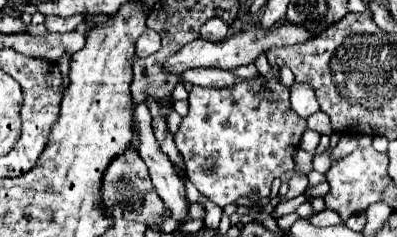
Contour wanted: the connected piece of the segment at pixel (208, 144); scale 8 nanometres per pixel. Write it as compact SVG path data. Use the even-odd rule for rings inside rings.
M271 68L271 80L257 78L239 78L233 86L227 88L203 88L193 86L189 92L189 114L181 120L175 134L175 144L185 160L185 174L201 192L217 206L233 204L241 196L251 196L253 190L259 190L259 198L267 198L271 184L281 174L293 170L293 156L299 148L301 134L307 128L307 120L299 118L289 104L289 88L279 80L279 68Z

